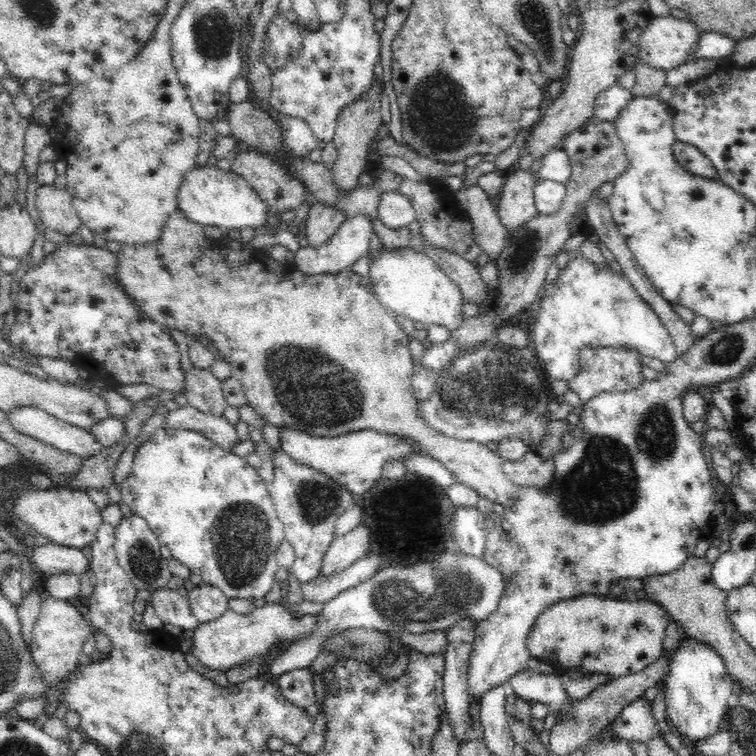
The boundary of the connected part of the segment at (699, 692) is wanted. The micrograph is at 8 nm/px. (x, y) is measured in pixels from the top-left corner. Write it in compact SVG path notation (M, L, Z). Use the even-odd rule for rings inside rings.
M688 639L675 651L664 680L666 721L687 743L706 740L723 729L731 708L734 680L722 657L706 644Z

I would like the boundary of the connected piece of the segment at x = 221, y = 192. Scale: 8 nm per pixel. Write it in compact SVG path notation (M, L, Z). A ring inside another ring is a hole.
M213 161L206 166L190 170L178 192L178 209L202 226L218 226L225 233L242 228L260 228L268 222L267 204L259 194L239 175L220 170Z

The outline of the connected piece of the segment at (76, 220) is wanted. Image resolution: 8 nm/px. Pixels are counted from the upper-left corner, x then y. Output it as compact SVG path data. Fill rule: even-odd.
M41 185L36 191L35 206L49 230L70 235L83 223L74 211L70 193L65 188Z

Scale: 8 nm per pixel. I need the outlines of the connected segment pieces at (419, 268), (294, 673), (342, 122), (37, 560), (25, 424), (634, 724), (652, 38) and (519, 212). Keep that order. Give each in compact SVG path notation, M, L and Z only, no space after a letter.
M384 245L376 259L368 257L370 289L393 315L407 316L418 326L442 326L449 332L454 332L467 319L462 313L465 300L462 291L428 255L410 246L394 250Z
M294 668L278 678L280 692L292 704L305 710L310 716L318 714L318 704L312 687L312 674L309 668Z
M376 79L372 80L370 90L358 98L356 102L348 104L346 108L342 108L336 120L336 130L332 138L332 142L336 145L338 152L335 164L331 169L334 186L341 192L342 195L349 195L354 188L358 188L359 177L362 174L369 172L364 170L366 168L366 152L370 152L370 144L381 138L382 136L382 115L380 115L380 94L384 90L382 80L378 82Z
M49 542L42 546L32 547L33 556L30 557L36 571L41 572L44 576L52 574L62 574L62 572L73 572L76 576L88 572L90 569L89 559L84 556L82 549L70 548L59 544Z
M22 406L6 414L8 422L17 432L54 446L61 452L76 454L86 459L105 450L88 429L84 430L55 418L44 410Z
M636 699L625 706L613 721L606 724L597 736L590 736L590 740L586 740L583 746L588 748L589 744L602 743L609 739L646 743L656 733L656 724L648 701Z
M654 16L638 44L636 60L667 71L678 68L690 60L702 34L689 19Z
M518 169L505 178L497 209L500 221L508 232L538 214L534 202L534 186L537 182L536 174L532 174L530 170Z

